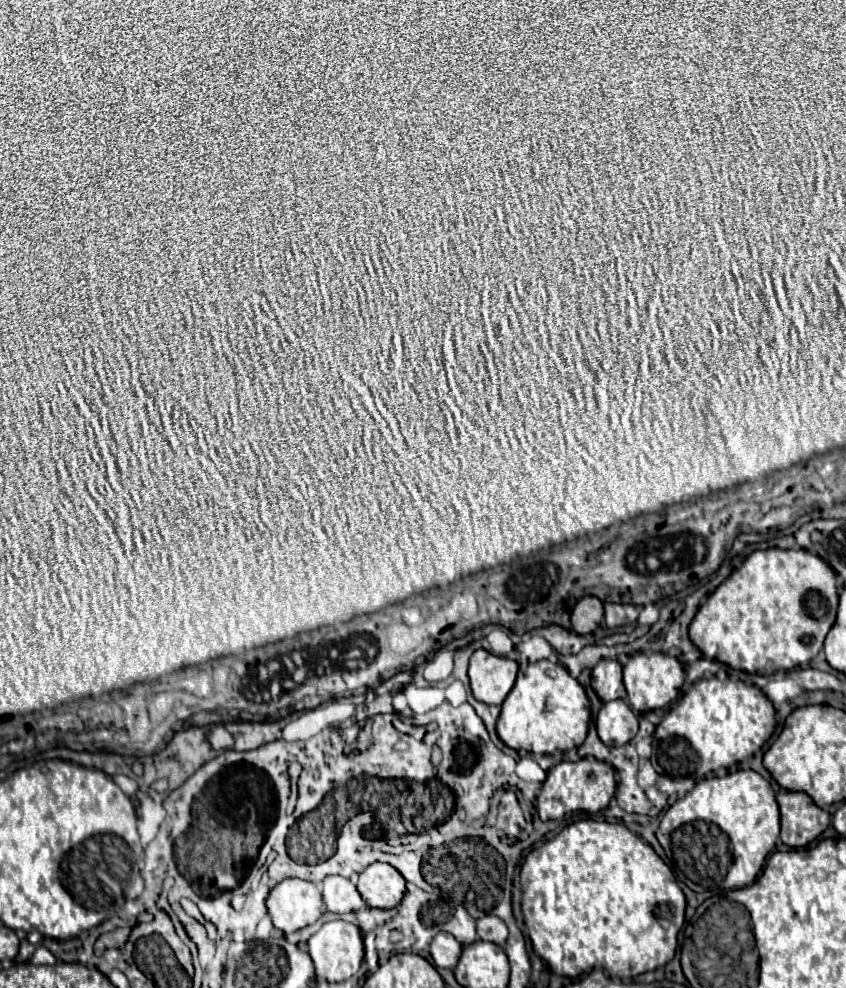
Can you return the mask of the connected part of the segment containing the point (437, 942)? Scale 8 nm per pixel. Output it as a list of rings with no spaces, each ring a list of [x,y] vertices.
[[[439,932],[433,942],[431,942],[431,956],[439,968],[455,968],[459,962],[463,946],[449,934],[449,932]]]

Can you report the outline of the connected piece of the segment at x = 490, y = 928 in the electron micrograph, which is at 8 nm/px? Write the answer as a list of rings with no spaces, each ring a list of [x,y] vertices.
[[[483,916],[481,920],[477,920],[477,936],[479,940],[487,940],[497,946],[505,946],[507,926],[497,916]]]

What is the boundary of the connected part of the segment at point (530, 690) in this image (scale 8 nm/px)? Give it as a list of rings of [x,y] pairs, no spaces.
[[[539,660],[519,670],[517,682],[501,706],[497,734],[513,750],[525,750],[535,756],[553,754],[555,750],[567,752],[581,746],[591,721],[590,702],[583,686],[565,666]]]

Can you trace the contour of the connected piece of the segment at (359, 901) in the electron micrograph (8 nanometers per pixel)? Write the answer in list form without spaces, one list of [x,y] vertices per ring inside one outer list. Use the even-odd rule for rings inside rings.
[[[351,874],[351,877],[340,875],[327,875],[323,880],[323,902],[329,912],[345,914],[345,912],[357,912],[365,906],[361,894],[357,892],[356,884],[359,874]]]

